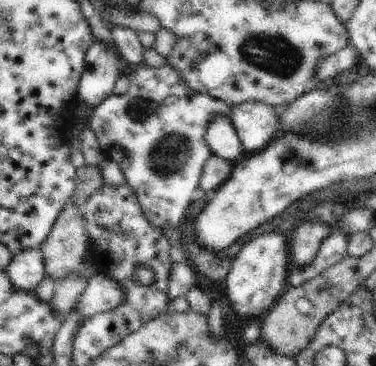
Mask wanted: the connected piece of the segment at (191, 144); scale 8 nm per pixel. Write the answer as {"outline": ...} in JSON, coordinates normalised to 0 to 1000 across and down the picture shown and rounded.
{"outline":[[[449,172],[436,175],[431,186],[407,186],[399,180],[378,180],[375,186],[372,180],[346,202],[340,213],[346,213],[340,254],[330,260],[295,260],[279,279],[271,279],[266,290],[255,290],[255,295],[247,298],[245,317],[231,328],[231,342],[239,355],[255,366],[261,399],[266,399],[266,407],[271,410],[277,434],[287,432],[290,437],[309,443],[319,464],[324,464],[324,475],[330,475],[338,503],[356,519],[356,527],[367,541],[383,596],[399,607],[404,623],[415,623],[415,628],[426,628],[426,634],[434,637],[441,626],[463,623],[463,617],[479,612],[479,601],[489,596],[489,585],[495,585],[495,571],[505,560],[505,552],[513,552],[524,538],[519,519],[529,514],[532,481],[537,478],[543,448],[548,448],[548,437],[566,421],[553,402],[543,372],[548,355],[553,355],[553,339],[559,339],[564,322],[574,322],[574,317],[614,314],[620,290],[606,290],[601,279],[572,273],[556,260],[516,254],[511,240],[495,230],[489,213],[479,208],[479,197]]]}

